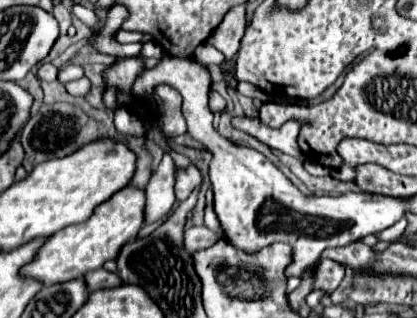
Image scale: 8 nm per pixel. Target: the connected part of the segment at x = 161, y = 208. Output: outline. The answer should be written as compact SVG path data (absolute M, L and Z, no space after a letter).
M165 153L161 164L157 166L157 170L151 174L149 184L145 188L147 192L147 208L145 208L145 216L151 218L151 222L155 218L161 218L163 214L167 214L171 210L171 206L175 204L175 192L173 192L173 184L175 184L175 162L173 158Z

